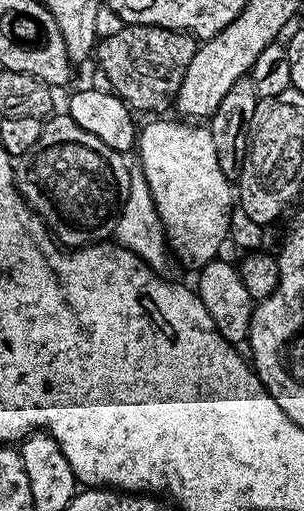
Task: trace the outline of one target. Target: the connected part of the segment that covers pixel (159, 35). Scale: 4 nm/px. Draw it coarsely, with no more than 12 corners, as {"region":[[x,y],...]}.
{"region":[[153,24],[103,37],[107,87],[137,113],[175,101],[197,37]]}

